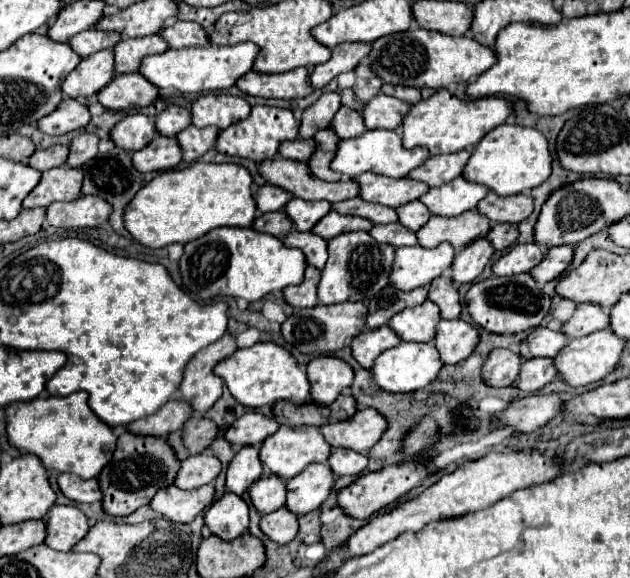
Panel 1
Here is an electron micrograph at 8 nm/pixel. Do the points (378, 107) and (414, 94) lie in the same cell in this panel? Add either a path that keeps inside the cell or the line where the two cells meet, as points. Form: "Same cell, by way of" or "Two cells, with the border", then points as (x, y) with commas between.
Two cells, with the border (381, 92), (385, 93), (386, 95), (391, 95), (392, 97), (397, 97), (398, 99), (405, 101), (407, 104), (410, 104), (411, 106)

